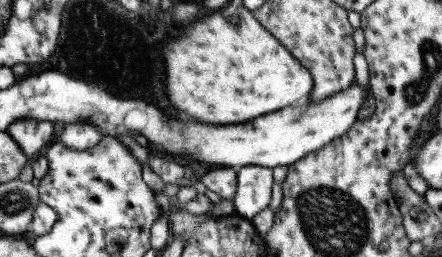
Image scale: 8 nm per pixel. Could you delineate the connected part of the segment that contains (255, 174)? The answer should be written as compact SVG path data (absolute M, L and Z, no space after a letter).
M258 165L236 169L236 190L232 199L235 213L251 220L268 206L272 190L272 170Z

